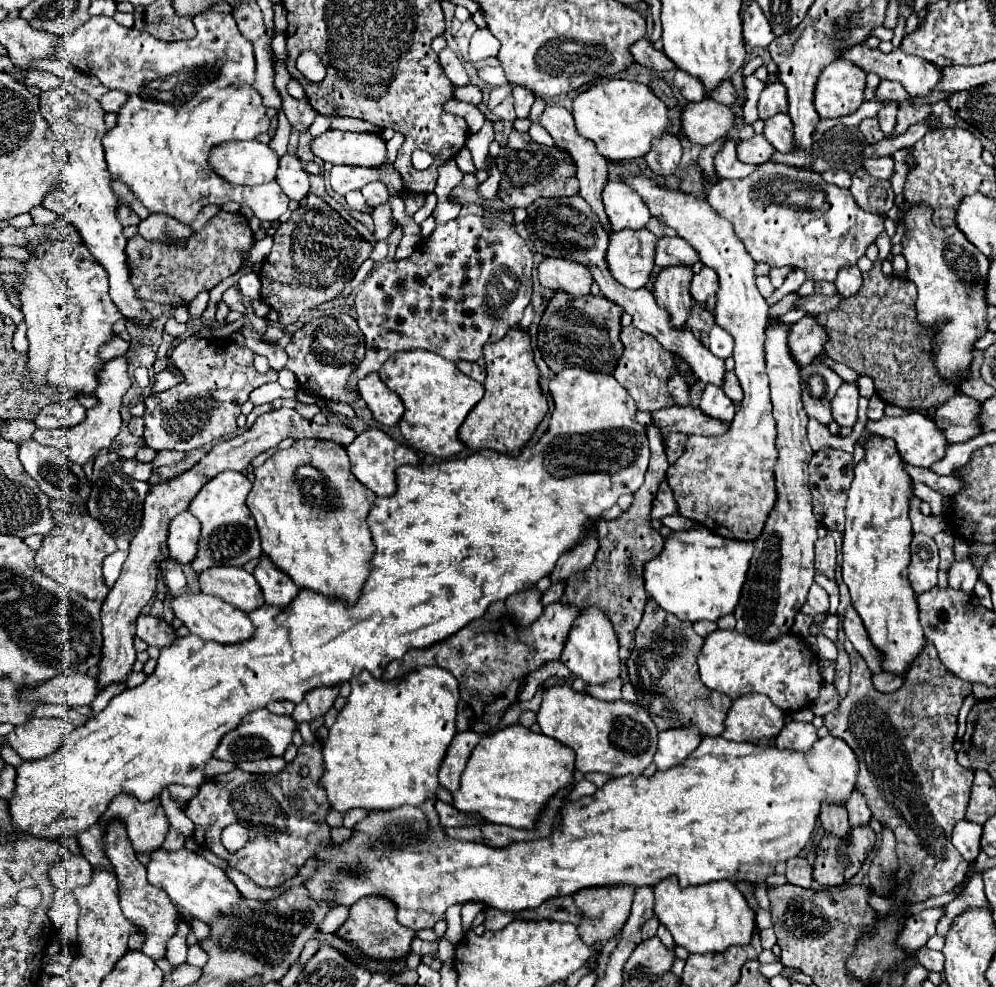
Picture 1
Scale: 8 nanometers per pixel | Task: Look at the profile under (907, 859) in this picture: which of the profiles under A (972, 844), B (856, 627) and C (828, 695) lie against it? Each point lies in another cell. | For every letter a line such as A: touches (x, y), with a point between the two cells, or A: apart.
A: touches (953, 843)
B: touches (860, 655)
C: touches (833, 709)

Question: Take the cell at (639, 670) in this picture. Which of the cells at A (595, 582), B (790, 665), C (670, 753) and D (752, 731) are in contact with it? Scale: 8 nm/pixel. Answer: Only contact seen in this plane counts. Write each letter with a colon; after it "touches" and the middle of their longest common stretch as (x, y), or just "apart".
A: touches (635, 630)
B: touches (701, 679)
C: touches (682, 726)
D: touches (725, 718)

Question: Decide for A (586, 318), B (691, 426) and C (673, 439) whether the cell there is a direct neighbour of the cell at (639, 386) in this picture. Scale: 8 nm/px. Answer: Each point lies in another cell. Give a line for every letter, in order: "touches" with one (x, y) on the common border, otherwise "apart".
A: touches (622, 352)
B: touches (662, 408)
C: apart

